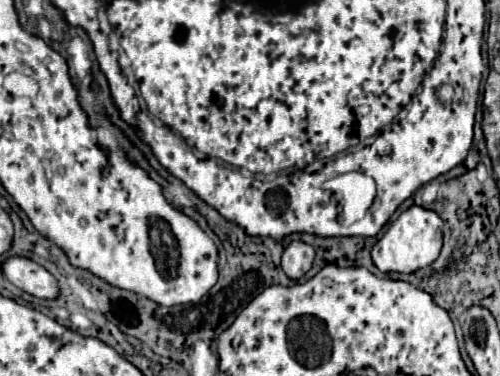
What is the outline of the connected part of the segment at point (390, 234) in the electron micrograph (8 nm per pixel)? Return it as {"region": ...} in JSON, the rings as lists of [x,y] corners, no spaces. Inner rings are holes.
{"region":[[[411,206],[407,212],[403,212],[383,234],[381,240],[371,250],[375,266],[389,274],[389,272],[401,272],[401,274],[411,274],[417,272],[419,268],[425,268],[433,264],[439,258],[441,252],[441,242],[443,242],[443,222],[441,218],[425,208]]]}

